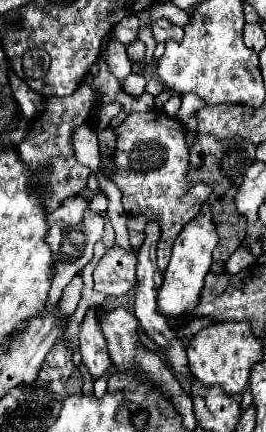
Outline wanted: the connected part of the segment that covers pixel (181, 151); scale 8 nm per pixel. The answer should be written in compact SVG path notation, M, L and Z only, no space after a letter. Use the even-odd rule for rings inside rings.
M163 110L129 114L115 130L117 144L113 150L115 172L113 182L121 190L121 204L127 214L141 214L149 222L157 220L161 224L161 238L157 242L157 266L165 272L171 256L171 248L181 232L181 228L193 220L193 214L199 214L203 200L209 196L209 184L203 184L203 196L199 196L201 186L187 188L185 172L189 166L189 152L185 146L183 126L175 116L165 114Z

